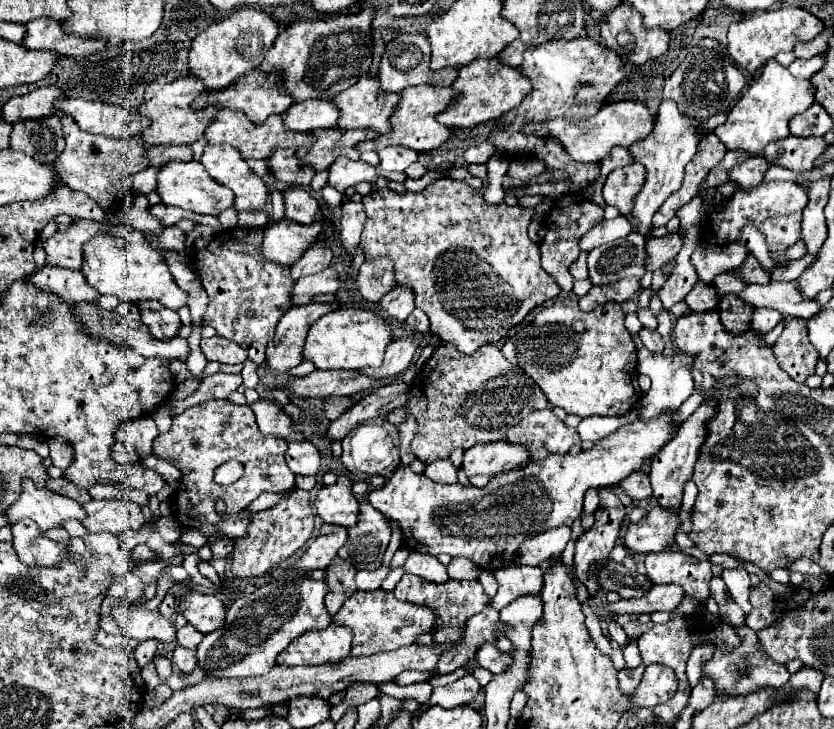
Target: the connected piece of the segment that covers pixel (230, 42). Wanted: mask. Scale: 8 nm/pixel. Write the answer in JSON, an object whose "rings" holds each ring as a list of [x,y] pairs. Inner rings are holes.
{"rings":[[[244,8],[238,12],[232,12],[226,20],[216,22],[208,26],[204,32],[200,32],[192,40],[192,50],[190,50],[190,72],[210,88],[210,90],[222,90],[236,78],[244,76],[246,72],[258,68],[270,50],[274,38],[278,36],[280,26],[272,18],[272,14],[266,14],[262,10],[254,8]]]}

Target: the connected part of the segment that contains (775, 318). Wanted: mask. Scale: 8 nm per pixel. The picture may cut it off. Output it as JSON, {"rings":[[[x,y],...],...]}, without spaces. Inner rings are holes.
{"rings":[[[756,308],[754,314],[752,314],[752,322],[750,322],[750,328],[760,332],[760,334],[766,334],[770,332],[778,322],[780,322],[782,314],[778,314],[776,310],[762,310],[762,308]]]}

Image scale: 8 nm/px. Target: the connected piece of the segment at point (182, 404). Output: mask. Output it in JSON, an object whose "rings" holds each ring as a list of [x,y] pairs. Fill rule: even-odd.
{"rings":[[[212,374],[206,376],[200,384],[200,388],[188,396],[186,400],[172,400],[172,416],[180,414],[180,410],[184,410],[186,406],[194,406],[202,400],[212,400],[212,398],[228,398],[230,392],[238,390],[242,386],[242,376],[240,374]]]}

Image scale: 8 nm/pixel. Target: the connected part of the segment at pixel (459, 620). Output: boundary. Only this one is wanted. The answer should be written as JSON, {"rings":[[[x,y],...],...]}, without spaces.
{"rings":[[[404,574],[400,578],[400,582],[394,588],[394,596],[398,600],[402,600],[402,602],[432,608],[432,612],[436,616],[434,646],[462,640],[466,620],[472,618],[474,614],[482,612],[490,604],[490,598],[486,596],[486,592],[484,592],[484,588],[482,588],[482,584],[478,580],[470,580],[470,582],[468,580],[448,580],[444,584],[432,584],[432,582],[426,582],[422,578],[418,578],[418,576],[412,576],[412,574]]]}

